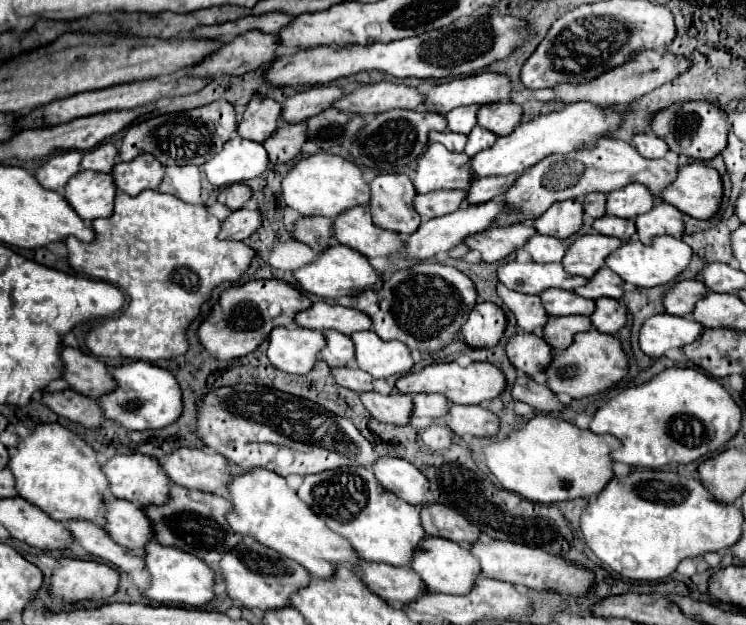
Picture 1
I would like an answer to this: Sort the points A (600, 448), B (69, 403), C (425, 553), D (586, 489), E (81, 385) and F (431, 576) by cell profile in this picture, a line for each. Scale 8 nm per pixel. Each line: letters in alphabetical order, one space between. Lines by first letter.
A D
B
C F
E

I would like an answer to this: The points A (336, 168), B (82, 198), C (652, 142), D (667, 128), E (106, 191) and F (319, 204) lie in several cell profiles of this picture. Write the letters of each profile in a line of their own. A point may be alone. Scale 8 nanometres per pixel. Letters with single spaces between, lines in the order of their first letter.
A F
B E
C
D

